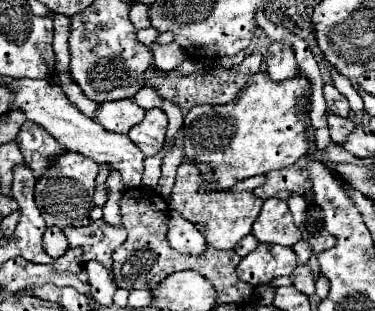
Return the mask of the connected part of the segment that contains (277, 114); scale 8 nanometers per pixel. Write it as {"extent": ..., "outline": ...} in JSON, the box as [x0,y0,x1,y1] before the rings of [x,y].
{"extent":[182,71,310,193],"outline":[[[262,71],[254,73],[250,81],[242,87],[232,103],[226,105],[198,105],[184,117],[184,159],[182,161],[196,161],[210,167],[214,181],[206,181],[202,177],[200,193],[210,193],[216,189],[226,189],[226,185],[234,185],[240,179],[254,177],[260,173],[268,173],[274,169],[288,167],[296,163],[300,157],[306,155],[308,141],[304,133],[304,121],[298,117],[298,99],[310,95],[310,83],[304,75],[296,75],[286,81],[270,81],[270,77]]]}

